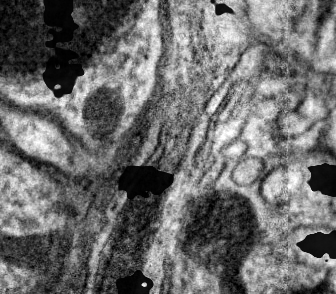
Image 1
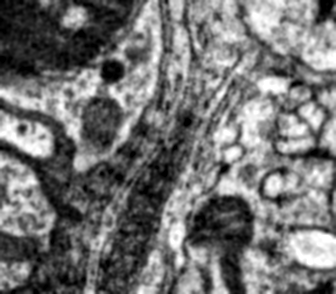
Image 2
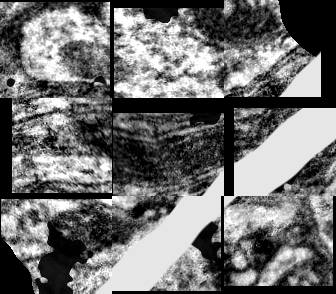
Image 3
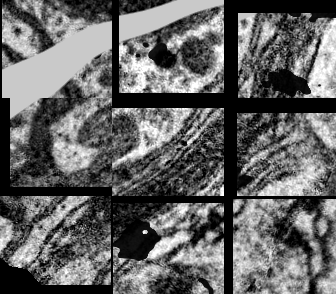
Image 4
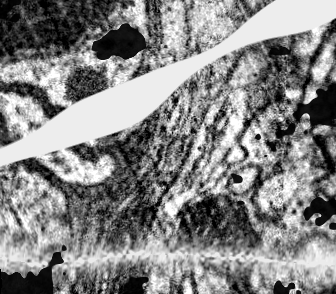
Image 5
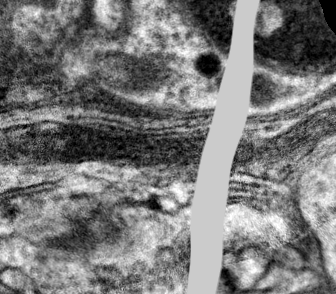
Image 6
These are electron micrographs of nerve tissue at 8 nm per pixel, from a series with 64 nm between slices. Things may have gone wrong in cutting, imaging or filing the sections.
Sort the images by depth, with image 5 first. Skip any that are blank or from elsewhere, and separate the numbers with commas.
5, 1, 2, 6, 4, 3

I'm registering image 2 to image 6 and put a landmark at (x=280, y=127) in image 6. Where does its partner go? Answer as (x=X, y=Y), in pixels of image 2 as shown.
(x=181, y=47)

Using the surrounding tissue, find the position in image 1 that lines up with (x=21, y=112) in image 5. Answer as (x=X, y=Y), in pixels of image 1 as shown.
(x=38, y=129)

